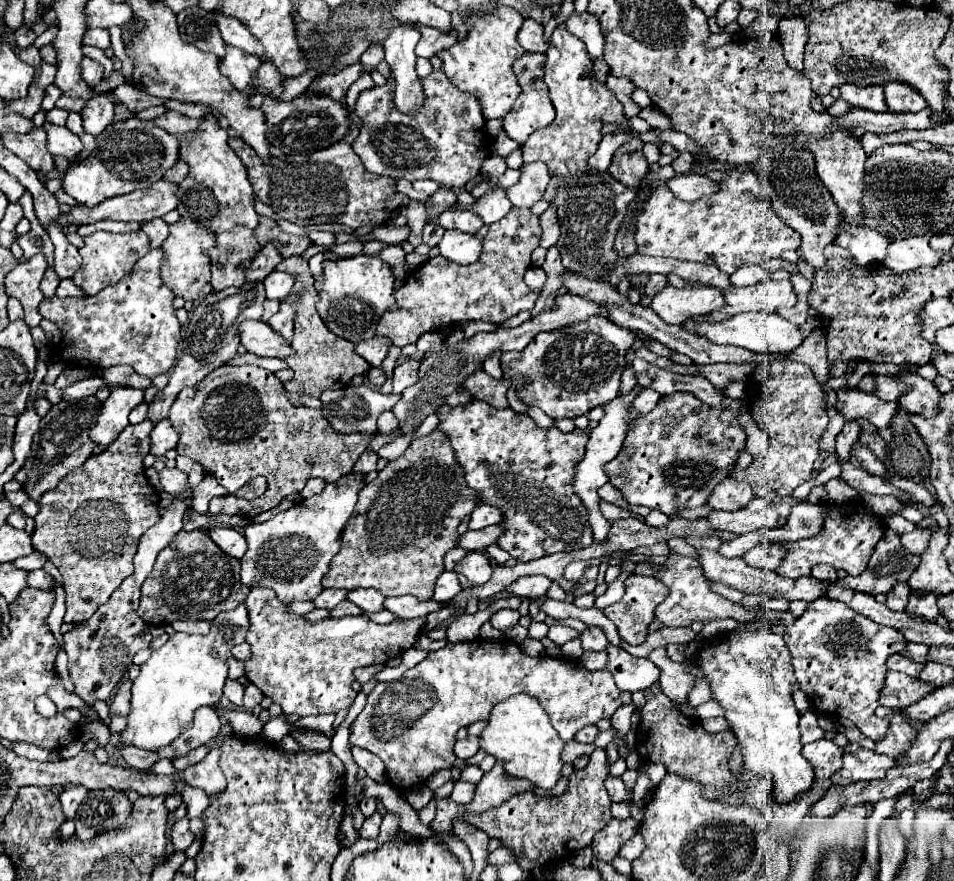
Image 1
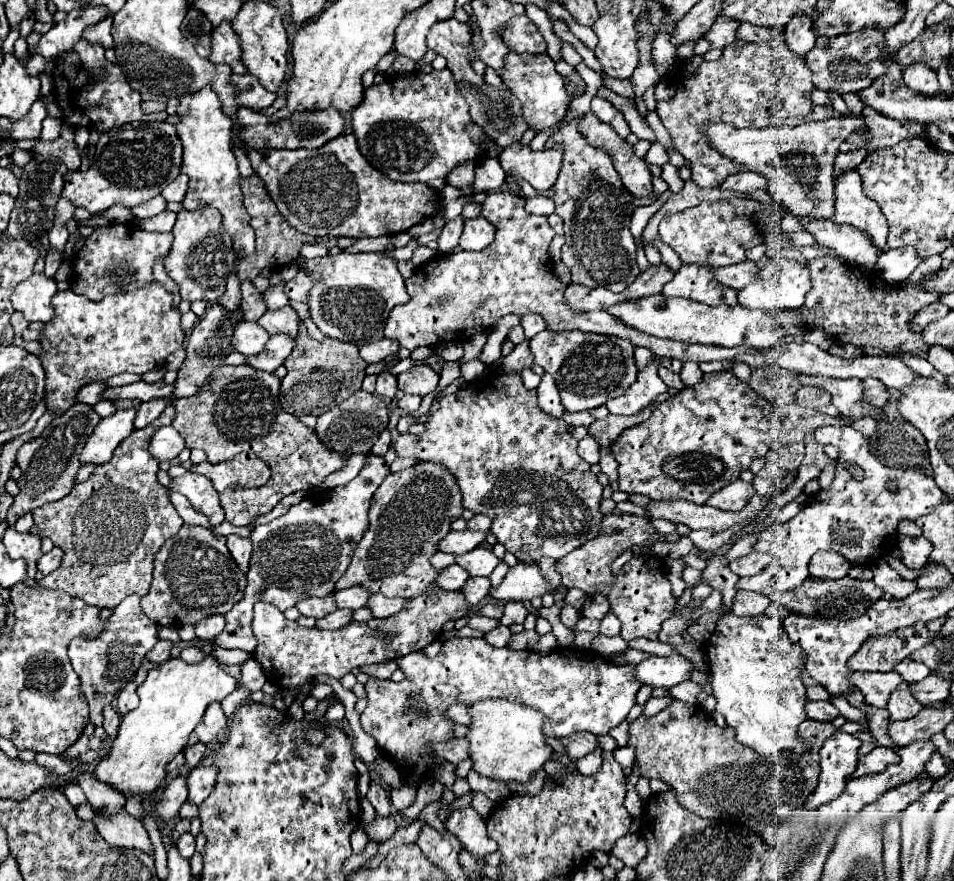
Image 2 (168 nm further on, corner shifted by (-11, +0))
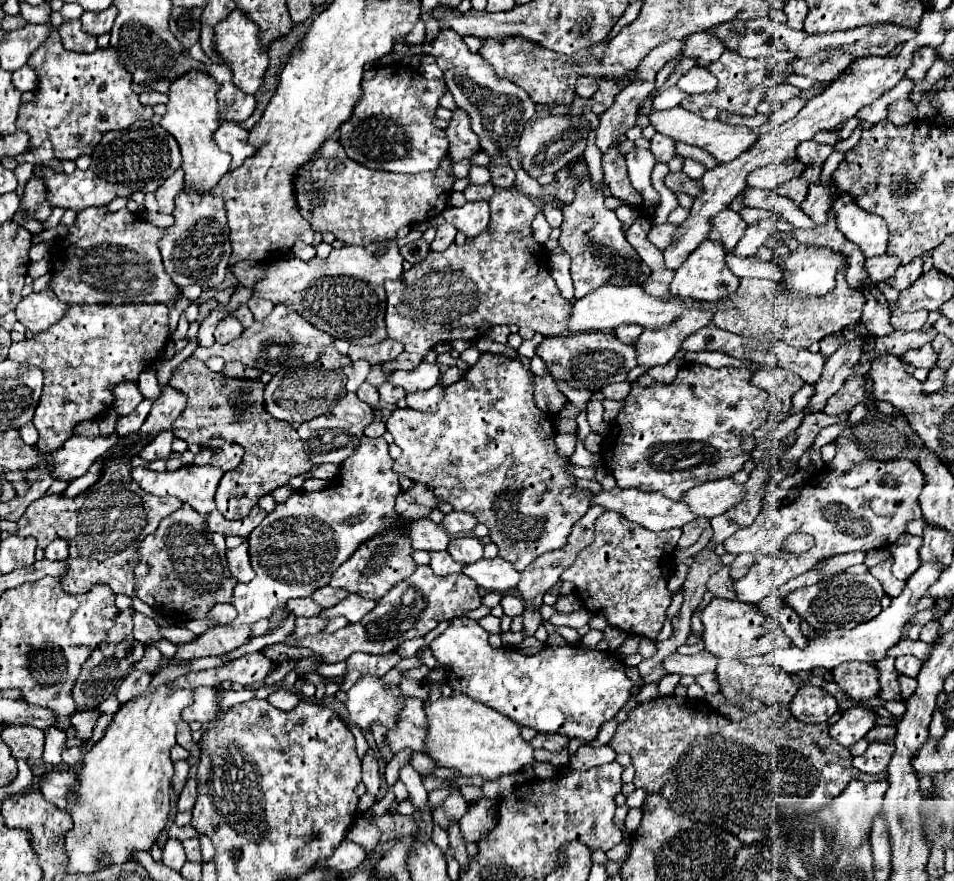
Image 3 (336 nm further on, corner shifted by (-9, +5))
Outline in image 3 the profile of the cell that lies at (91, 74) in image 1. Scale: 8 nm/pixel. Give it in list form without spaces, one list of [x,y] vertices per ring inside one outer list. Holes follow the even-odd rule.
[[[70,21],[68,25],[62,23],[62,27],[58,29],[60,37],[62,37],[62,45],[70,51],[82,51],[82,53],[92,53],[98,45],[96,45],[96,37],[90,33],[84,33],[80,27],[80,21]]]

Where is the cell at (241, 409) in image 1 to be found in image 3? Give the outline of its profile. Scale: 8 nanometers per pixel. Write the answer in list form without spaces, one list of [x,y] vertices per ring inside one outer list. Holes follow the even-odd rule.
[[[186,359],[172,371],[170,385],[182,393],[188,393],[188,405],[172,425],[176,437],[184,439],[186,443],[208,445],[214,435],[222,435],[224,439],[236,441],[246,449],[242,459],[242,491],[216,491],[216,505],[224,517],[244,517],[250,513],[252,503],[256,503],[260,497],[268,495],[280,485],[286,485],[290,477],[302,475],[314,467],[300,445],[296,429],[286,421],[268,417],[262,401],[262,381],[228,379],[228,385],[224,387],[220,373],[208,371],[206,365],[198,365],[194,359]],[[222,389],[224,395],[220,395]],[[216,393],[218,397],[212,397]]]

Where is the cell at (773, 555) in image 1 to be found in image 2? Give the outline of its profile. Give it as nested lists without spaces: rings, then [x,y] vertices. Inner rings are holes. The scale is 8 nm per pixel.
[[[752,552],[748,556],[742,556],[730,562],[730,570],[736,576],[754,576],[754,574],[760,574],[768,564],[770,564],[770,558],[766,552]]]

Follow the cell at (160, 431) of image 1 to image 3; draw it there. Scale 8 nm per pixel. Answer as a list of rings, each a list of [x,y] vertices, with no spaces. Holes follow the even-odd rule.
[[[162,431],[154,437],[154,441],[150,445],[146,445],[142,449],[142,453],[138,457],[146,459],[146,461],[156,461],[156,459],[168,459],[170,453],[172,453],[172,439],[174,439],[174,433],[172,431]]]

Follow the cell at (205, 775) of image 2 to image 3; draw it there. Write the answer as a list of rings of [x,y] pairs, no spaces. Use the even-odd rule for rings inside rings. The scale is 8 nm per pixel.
[[[188,779],[178,799],[178,811],[190,811],[194,807],[194,801],[196,801],[196,781]]]

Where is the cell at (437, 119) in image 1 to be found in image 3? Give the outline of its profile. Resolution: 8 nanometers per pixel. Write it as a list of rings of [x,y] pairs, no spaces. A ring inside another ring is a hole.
[[[400,61],[376,69],[374,79],[364,81],[364,93],[356,101],[352,117],[340,127],[340,143],[352,161],[380,171],[422,173],[436,171],[448,153],[448,137],[432,119],[444,93],[444,81],[428,81],[418,69]]]

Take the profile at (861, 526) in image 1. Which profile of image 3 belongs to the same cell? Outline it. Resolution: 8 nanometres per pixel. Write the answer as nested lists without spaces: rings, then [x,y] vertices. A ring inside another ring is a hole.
[[[838,437],[834,443],[836,455],[824,467],[822,477],[820,473],[816,475],[818,481],[806,481],[800,495],[792,503],[782,505],[784,507],[760,507],[760,515],[750,527],[738,529],[732,537],[728,537],[728,541],[724,541],[728,553],[752,553],[756,559],[748,575],[734,581],[734,589],[740,601],[762,601],[762,597],[766,597],[772,587],[802,575],[824,557],[888,547],[902,533],[906,533],[906,523],[922,517],[918,495],[922,491],[924,475],[914,461],[868,461],[868,457],[864,457],[864,453],[860,453],[860,449],[856,449],[848,437]],[[886,477],[892,477],[902,487],[882,487]],[[902,509],[906,509],[906,513]],[[796,531],[814,537],[814,547],[798,557],[788,555],[782,549],[784,539]]]

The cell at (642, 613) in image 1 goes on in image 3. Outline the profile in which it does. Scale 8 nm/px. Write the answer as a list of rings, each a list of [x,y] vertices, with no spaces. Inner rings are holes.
[[[602,513],[596,519],[594,541],[578,553],[576,561],[560,575],[562,581],[572,581],[584,607],[590,613],[602,613],[612,627],[628,635],[656,639],[666,619],[666,609],[672,593],[666,583],[670,577],[670,557],[682,535],[682,529],[648,531],[642,525],[624,521],[618,513]]]

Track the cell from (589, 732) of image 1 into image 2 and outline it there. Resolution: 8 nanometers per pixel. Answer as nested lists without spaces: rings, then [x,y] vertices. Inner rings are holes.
[[[578,732],[578,734],[572,734],[568,738],[562,738],[560,742],[566,744],[568,756],[572,760],[576,760],[576,758],[586,756],[588,752],[592,752],[598,746],[598,736],[594,736],[592,732]]]

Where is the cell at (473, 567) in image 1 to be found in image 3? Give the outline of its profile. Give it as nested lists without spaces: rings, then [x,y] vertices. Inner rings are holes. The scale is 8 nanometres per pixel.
[[[454,537],[454,539],[450,541],[450,545],[448,545],[448,551],[450,551],[450,555],[452,555],[456,561],[468,565],[468,563],[472,563],[472,561],[482,559],[484,547],[482,547],[482,543],[478,541],[478,537]]]

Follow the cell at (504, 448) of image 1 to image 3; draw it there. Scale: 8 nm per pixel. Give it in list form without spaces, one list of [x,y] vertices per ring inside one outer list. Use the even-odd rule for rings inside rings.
[[[482,353],[480,361],[476,365],[472,365],[466,375],[448,387],[448,393],[444,395],[444,399],[440,401],[440,409],[432,415],[428,413],[416,413],[414,409],[396,409],[388,419],[386,419],[386,429],[392,433],[394,443],[402,449],[402,455],[394,461],[394,471],[412,479],[414,483],[420,483],[424,487],[428,487],[440,501],[450,503],[454,507],[454,511],[464,511],[474,515],[480,523],[484,523],[490,531],[490,539],[492,543],[498,547],[498,555],[506,561],[510,561],[514,565],[516,571],[524,571],[536,557],[540,557],[546,551],[554,551],[566,545],[566,537],[570,535],[572,525],[588,511],[588,491],[582,491],[578,487],[574,487],[576,479],[572,475],[568,475],[566,471],[566,461],[564,457],[556,455],[556,445],[554,445],[554,429],[552,429],[552,421],[546,413],[542,413],[532,397],[532,381],[530,381],[530,373],[526,371],[526,367],[518,361],[518,359],[510,359],[502,353]]]

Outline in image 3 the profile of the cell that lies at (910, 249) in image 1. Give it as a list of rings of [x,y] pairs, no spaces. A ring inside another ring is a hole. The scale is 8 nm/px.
[[[872,257],[872,259],[866,259],[864,261],[864,271],[868,273],[866,281],[864,283],[870,283],[870,285],[876,285],[880,281],[886,281],[894,275],[894,271],[898,269],[898,261],[896,257]]]

